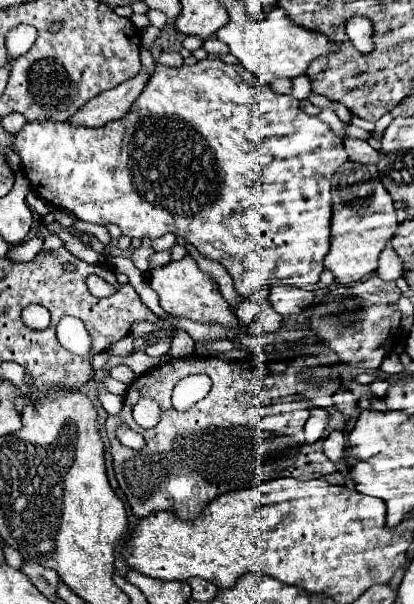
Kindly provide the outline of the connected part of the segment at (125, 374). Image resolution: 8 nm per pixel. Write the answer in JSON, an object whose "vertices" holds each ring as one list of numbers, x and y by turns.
{"vertices":[[119,364,119,366,115,366,115,368,111,368,111,378,115,378,115,380,121,380,123,384,127,384,127,386,131,386,131,382,137,378,135,374,133,374,133,370,129,368,129,366,125,366,125,364]]}

